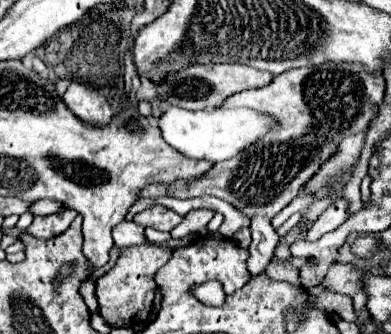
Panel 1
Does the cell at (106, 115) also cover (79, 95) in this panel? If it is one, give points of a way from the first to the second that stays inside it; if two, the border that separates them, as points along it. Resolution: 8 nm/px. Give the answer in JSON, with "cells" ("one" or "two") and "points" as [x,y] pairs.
{"cells":"one","points":[[98,115]]}

